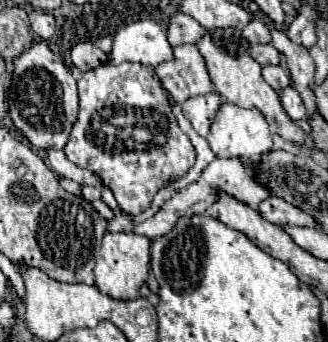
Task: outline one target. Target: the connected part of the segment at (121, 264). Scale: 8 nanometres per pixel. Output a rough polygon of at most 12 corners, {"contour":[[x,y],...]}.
{"contour":[[105,233],[95,285],[137,299],[147,281],[151,239]]}

